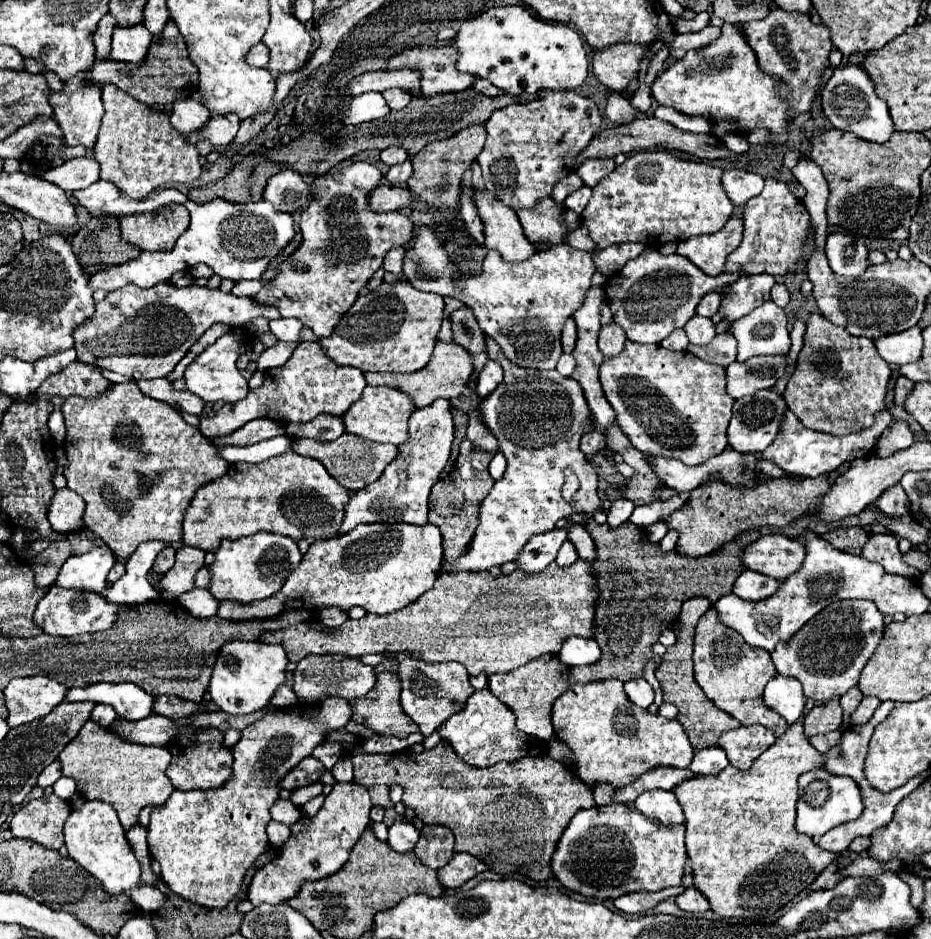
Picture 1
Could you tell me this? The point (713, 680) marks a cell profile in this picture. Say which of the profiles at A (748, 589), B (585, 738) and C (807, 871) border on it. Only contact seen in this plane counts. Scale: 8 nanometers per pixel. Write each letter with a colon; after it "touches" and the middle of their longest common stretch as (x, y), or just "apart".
A: apart
B: apart
C: touches (784, 733)

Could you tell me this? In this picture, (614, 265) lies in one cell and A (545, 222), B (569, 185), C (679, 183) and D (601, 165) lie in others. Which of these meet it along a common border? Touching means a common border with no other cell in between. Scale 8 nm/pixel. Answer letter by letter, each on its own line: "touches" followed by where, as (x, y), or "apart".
A: apart
B: apart
C: touches (626, 242)
D: apart

